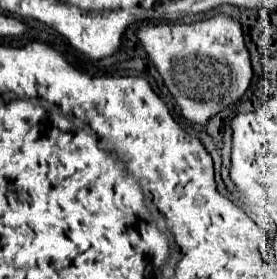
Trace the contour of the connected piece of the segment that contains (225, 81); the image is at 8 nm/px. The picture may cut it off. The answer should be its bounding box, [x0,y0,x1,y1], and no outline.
[138,16,252,124]

